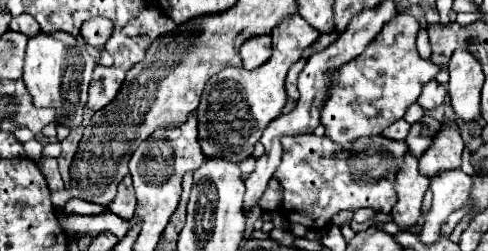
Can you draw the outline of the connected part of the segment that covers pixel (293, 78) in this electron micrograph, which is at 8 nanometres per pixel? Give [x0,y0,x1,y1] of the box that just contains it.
[285,61,304,101]

